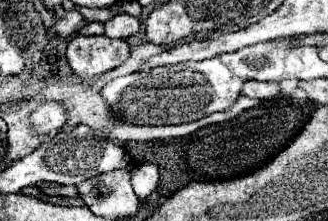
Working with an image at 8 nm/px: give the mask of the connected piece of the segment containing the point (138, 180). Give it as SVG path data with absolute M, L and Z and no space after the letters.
M146 163L132 171L132 187L140 201L146 201L148 195L156 189L156 185L158 185L158 167L156 165Z

